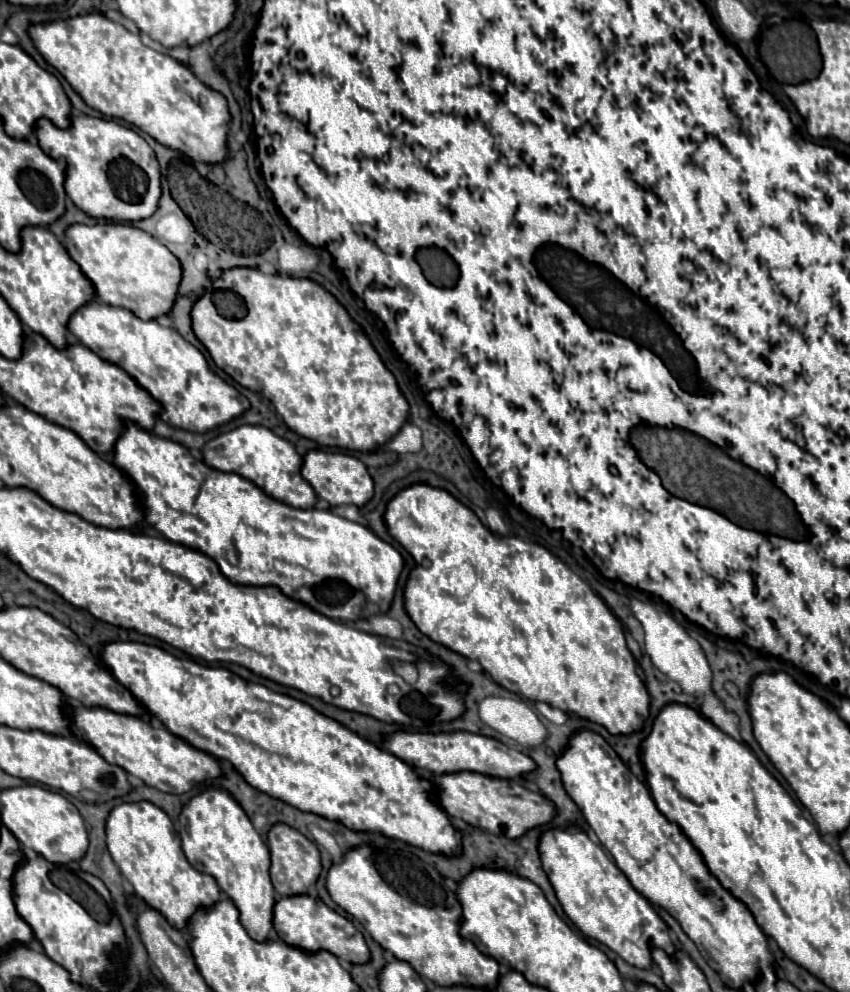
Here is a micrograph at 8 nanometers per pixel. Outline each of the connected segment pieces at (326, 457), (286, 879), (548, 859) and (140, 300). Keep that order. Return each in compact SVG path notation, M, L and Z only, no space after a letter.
M307 450L301 464L301 476L313 486L317 496L327 500L331 506L337 504L355 504L363 506L373 496L373 480L361 460L343 452L327 452L327 450Z
M273 824L267 834L267 844L271 852L271 882L279 896L293 896L293 894L305 894L311 884L315 884L319 872L321 872L321 856L317 846L303 836L299 830L287 826L287 824Z
M567 826L541 832L539 856L565 914L585 936L599 940L637 968L649 968L653 964L649 942L669 954L675 952L667 926L655 914L649 900L631 886L629 878L615 866L605 850L587 836L585 830L579 826Z
M97 222L93 226L71 224L65 230L65 250L69 252L73 262L79 264L83 276L91 280L95 294L99 296L101 302L109 306L127 308L141 320L153 320L157 316L165 316L171 312L177 286L181 282L181 266L179 266L179 260L167 250L167 246L157 242L151 234L131 224L121 224L121 222L103 222L103 224Z

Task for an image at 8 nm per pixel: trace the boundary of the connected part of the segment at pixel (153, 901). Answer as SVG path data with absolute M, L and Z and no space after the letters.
M147 800L115 806L105 822L105 834L107 848L135 894L159 910L175 928L183 930L199 906L211 906L219 900L215 878L195 870L187 862L173 820L159 806Z

